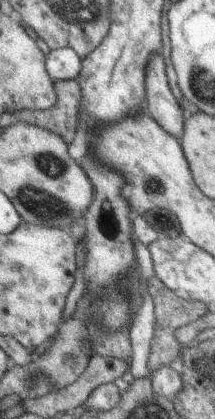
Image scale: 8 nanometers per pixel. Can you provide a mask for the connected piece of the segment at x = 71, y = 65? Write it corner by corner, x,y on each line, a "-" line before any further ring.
70,47
51,50
46,55
45,69
54,81
75,80
82,68
82,58

